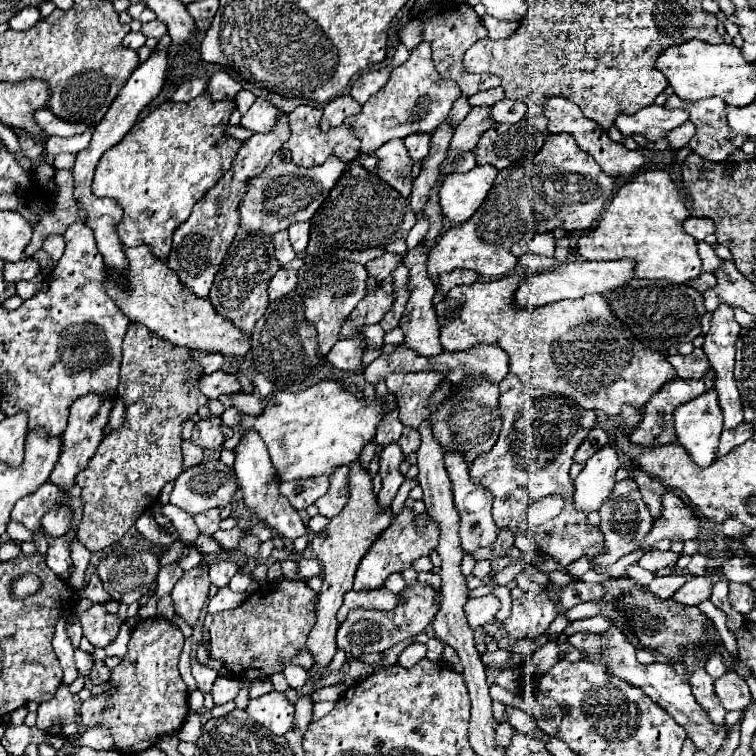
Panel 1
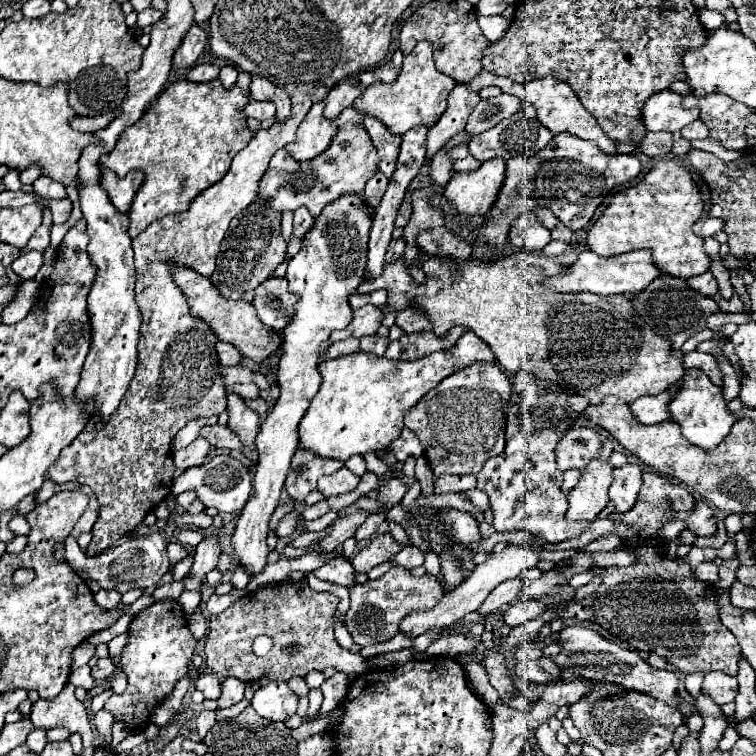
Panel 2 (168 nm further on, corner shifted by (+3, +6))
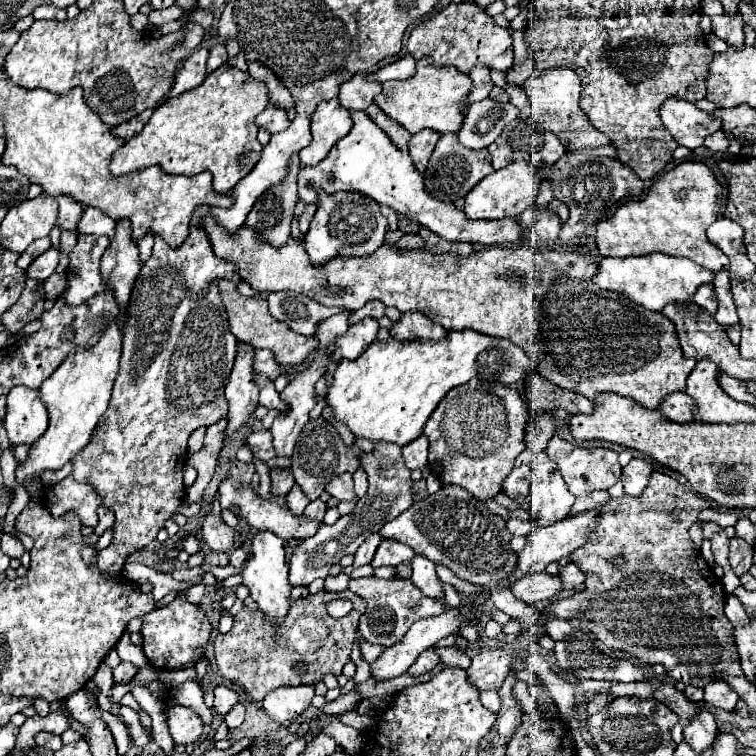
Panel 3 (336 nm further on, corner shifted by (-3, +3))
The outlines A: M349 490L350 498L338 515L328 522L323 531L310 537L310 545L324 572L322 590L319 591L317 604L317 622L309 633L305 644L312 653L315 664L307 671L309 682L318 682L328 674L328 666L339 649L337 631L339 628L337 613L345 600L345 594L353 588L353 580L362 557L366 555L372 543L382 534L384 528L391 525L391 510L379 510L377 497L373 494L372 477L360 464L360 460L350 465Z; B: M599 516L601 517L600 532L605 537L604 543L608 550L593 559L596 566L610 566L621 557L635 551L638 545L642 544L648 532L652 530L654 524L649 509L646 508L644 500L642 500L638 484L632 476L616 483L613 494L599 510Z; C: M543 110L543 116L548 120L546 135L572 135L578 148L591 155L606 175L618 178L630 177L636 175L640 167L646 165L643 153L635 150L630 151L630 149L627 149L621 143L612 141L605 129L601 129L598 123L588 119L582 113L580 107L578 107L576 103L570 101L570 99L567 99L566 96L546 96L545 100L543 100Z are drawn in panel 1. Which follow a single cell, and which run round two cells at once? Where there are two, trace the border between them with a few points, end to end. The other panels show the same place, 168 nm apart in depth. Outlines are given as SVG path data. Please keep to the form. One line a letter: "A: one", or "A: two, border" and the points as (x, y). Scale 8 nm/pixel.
A: one
B: one
C: one

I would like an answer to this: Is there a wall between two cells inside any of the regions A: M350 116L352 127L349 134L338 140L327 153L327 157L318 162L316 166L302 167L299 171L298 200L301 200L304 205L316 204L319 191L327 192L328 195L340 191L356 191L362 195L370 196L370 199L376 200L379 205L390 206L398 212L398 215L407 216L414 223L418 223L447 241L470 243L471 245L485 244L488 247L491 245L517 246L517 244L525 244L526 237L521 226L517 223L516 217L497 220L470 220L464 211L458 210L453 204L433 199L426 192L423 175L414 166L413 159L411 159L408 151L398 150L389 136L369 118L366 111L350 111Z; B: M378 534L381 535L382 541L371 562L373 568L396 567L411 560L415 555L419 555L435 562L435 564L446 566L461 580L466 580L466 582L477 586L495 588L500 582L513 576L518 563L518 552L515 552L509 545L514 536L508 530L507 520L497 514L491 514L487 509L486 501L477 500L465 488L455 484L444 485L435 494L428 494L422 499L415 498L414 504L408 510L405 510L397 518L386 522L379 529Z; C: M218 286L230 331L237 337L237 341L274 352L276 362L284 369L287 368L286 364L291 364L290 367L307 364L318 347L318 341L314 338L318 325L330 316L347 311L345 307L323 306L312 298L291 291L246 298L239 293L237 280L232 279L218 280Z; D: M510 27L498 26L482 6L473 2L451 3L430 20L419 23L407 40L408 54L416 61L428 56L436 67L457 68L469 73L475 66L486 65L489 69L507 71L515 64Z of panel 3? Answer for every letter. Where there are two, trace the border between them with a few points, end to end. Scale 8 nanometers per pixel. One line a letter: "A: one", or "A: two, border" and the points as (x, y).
A: one
B: two, border (382, 539), (392, 538), (401, 541), (408, 545), (416, 554)
C: two, border (265, 296), (268, 311), (276, 319), (279, 319), (294, 331), (313, 337)
D: one

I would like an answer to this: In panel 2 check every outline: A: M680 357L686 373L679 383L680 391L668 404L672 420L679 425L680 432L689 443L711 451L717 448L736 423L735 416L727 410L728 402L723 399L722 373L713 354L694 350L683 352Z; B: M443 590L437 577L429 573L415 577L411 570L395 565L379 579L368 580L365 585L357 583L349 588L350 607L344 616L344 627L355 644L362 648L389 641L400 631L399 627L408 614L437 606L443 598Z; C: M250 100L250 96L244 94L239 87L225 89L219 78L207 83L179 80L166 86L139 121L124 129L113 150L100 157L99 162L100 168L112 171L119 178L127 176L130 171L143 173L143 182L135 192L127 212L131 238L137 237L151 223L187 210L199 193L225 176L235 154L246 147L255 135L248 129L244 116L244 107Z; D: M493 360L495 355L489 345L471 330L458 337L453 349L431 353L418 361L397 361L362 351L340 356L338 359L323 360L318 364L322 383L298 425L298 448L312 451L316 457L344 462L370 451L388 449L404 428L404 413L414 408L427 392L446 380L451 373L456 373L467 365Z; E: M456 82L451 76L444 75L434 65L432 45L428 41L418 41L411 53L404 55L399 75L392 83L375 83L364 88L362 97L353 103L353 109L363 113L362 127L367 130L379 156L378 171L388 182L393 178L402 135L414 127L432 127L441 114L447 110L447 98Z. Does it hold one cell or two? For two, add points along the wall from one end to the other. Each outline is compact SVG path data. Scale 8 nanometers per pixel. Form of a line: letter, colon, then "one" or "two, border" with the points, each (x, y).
A: two, border (686, 372), (691, 368), (698, 368), (720, 387)
B: one
C: one
D: one
E: two, border (364, 116), (367, 114), (374, 116), (392, 133), (401, 136)

